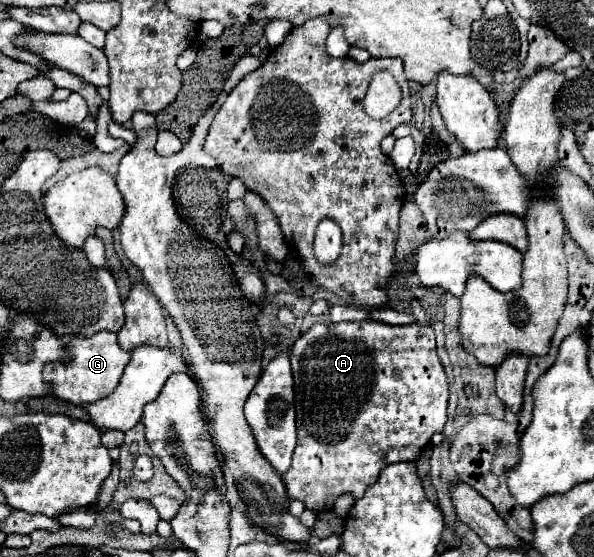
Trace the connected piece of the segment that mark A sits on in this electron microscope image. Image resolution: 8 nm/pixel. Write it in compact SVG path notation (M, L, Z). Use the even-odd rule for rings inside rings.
M376 320L314 324L294 342L290 358L298 446L292 456L292 466L282 480L288 498L304 502L304 506L316 514L334 510L336 500L344 494L360 500L384 466L416 460L426 444L430 444L430 438L444 430L448 418L448 378L437 355L431 326L390 326Z

